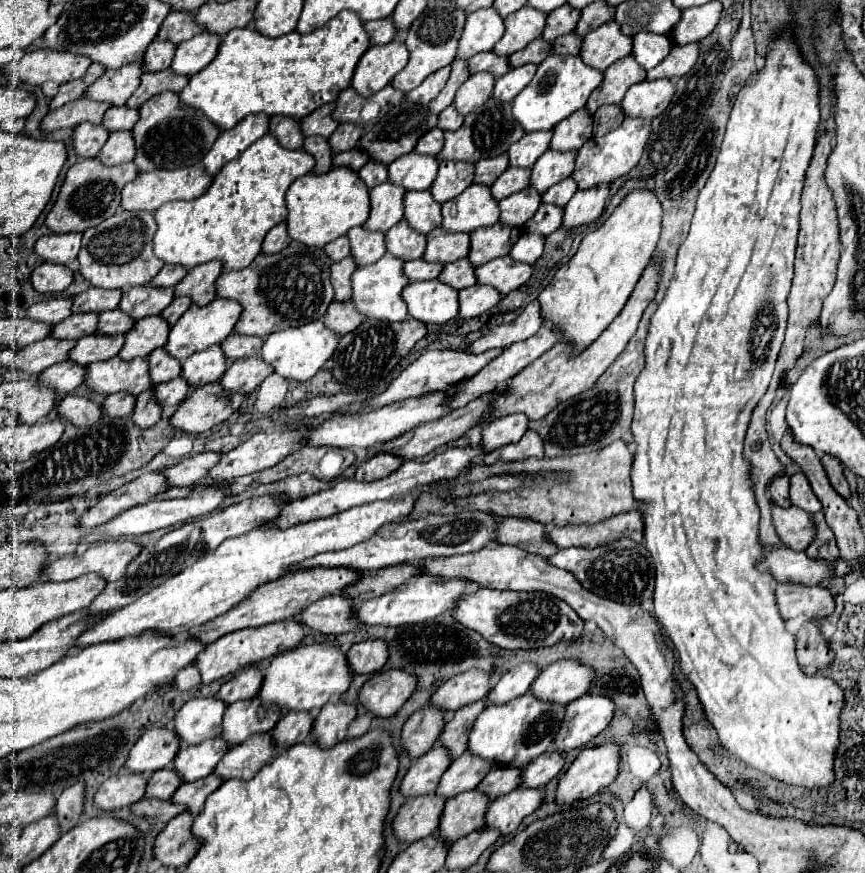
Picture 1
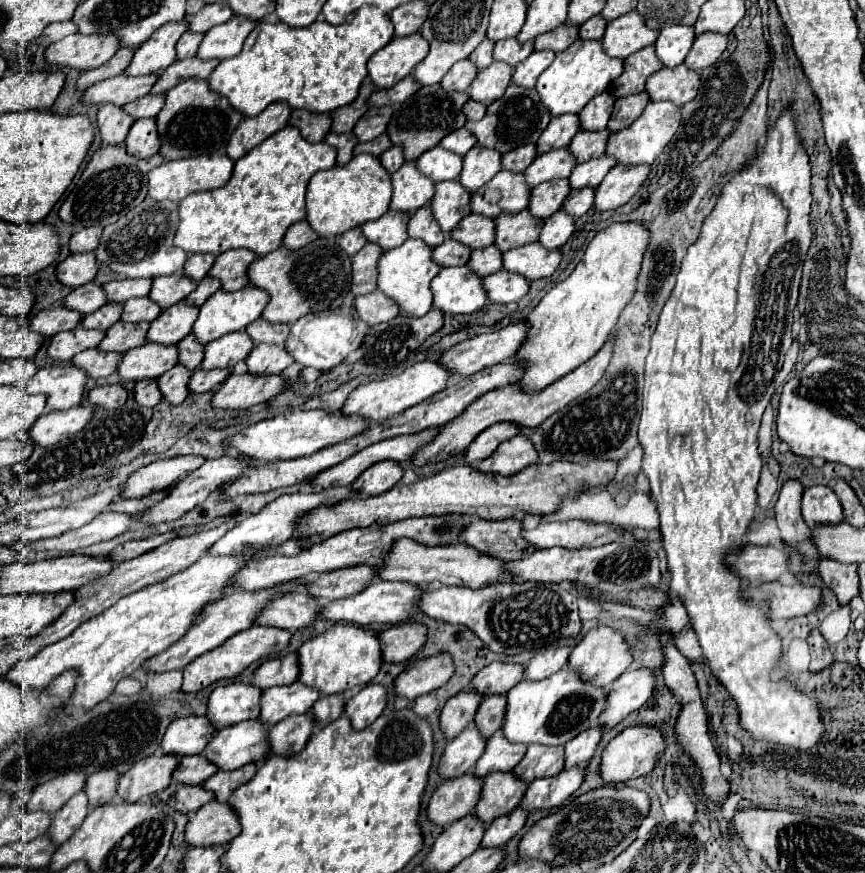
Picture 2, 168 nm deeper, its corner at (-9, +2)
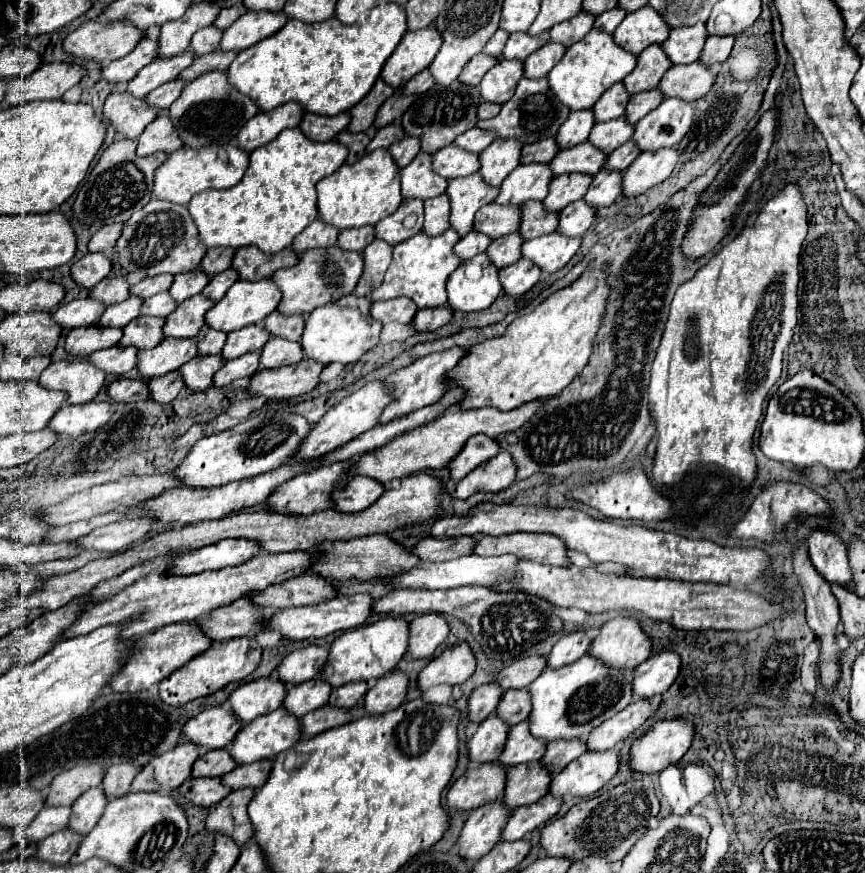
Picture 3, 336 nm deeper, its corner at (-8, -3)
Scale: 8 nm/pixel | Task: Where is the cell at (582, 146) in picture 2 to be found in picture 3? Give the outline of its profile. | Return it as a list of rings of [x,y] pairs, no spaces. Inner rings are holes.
[[[619,117],[619,119],[613,119],[613,121],[607,121],[607,123],[597,123],[593,129],[591,129],[591,135],[589,135],[589,141],[603,153],[611,153],[615,151],[619,145],[627,143],[633,135],[633,125],[629,125],[625,121],[625,117]]]

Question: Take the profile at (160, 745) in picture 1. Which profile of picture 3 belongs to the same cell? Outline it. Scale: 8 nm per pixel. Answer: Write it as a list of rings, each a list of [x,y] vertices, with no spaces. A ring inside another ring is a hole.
[[[211,707],[199,713],[197,717],[189,719],[183,727],[183,739],[209,749],[223,749],[231,743],[231,739],[237,735],[241,723],[235,719],[235,715],[229,713],[229,709],[223,707]]]

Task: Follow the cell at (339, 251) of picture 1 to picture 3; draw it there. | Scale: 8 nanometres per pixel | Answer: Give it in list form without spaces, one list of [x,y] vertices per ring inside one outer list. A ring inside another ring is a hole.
[[[373,225],[367,227],[355,227],[355,229],[345,229],[339,233],[337,245],[347,249],[347,251],[363,251],[371,241],[375,239],[373,235]]]

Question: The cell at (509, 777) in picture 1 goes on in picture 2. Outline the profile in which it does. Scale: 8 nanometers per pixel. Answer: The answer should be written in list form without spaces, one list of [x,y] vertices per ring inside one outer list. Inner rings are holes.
[[[540,744],[528,746],[526,756],[522,762],[514,768],[514,774],[518,778],[524,778],[528,782],[536,780],[538,776],[554,776],[564,768],[564,746],[560,748],[548,748]]]

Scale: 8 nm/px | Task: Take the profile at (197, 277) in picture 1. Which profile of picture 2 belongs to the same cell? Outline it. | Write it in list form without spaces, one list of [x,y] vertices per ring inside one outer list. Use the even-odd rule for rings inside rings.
[[[246,248],[228,250],[216,258],[216,264],[208,272],[208,276],[220,278],[224,290],[240,290],[248,284],[248,266],[256,258],[258,256]]]

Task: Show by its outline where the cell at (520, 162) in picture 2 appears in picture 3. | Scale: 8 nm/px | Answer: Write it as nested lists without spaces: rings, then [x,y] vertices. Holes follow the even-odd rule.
[[[549,137],[549,139],[541,139],[533,145],[523,145],[521,149],[521,163],[527,165],[527,163],[543,163],[547,165],[555,153],[557,153],[557,145],[555,145],[555,137]]]

